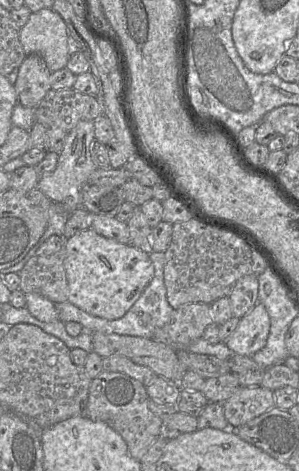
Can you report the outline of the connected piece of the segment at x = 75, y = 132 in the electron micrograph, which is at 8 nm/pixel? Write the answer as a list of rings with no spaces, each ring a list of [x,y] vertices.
[[[80,121],[65,139],[63,150],[58,157],[56,169],[50,175],[40,178],[36,188],[54,203],[63,203],[70,193],[83,190],[88,177],[97,169],[92,161],[91,154],[91,146],[94,141],[94,121]]]

